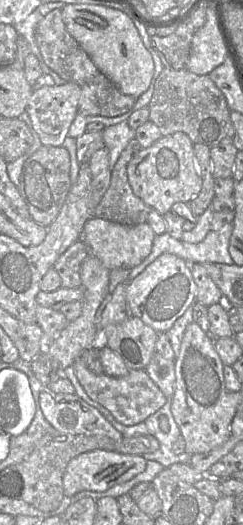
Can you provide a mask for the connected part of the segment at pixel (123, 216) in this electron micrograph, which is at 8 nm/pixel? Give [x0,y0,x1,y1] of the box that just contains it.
[93,138,150,226]

